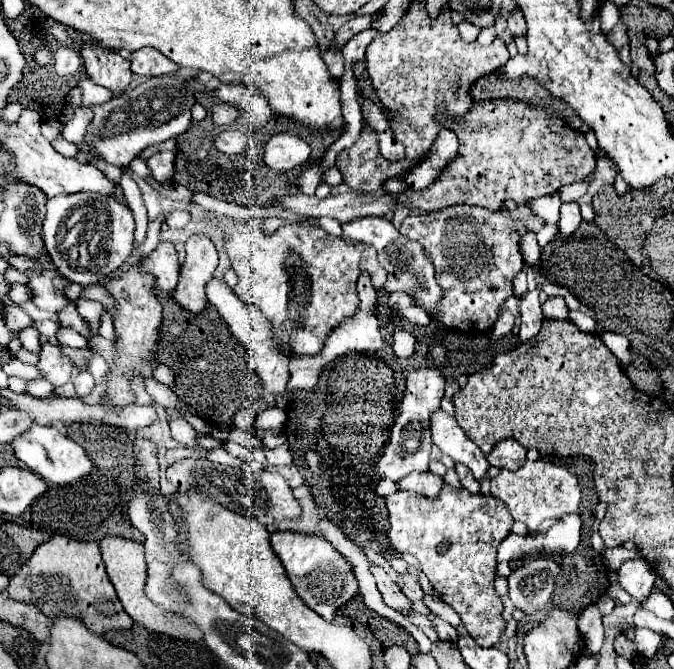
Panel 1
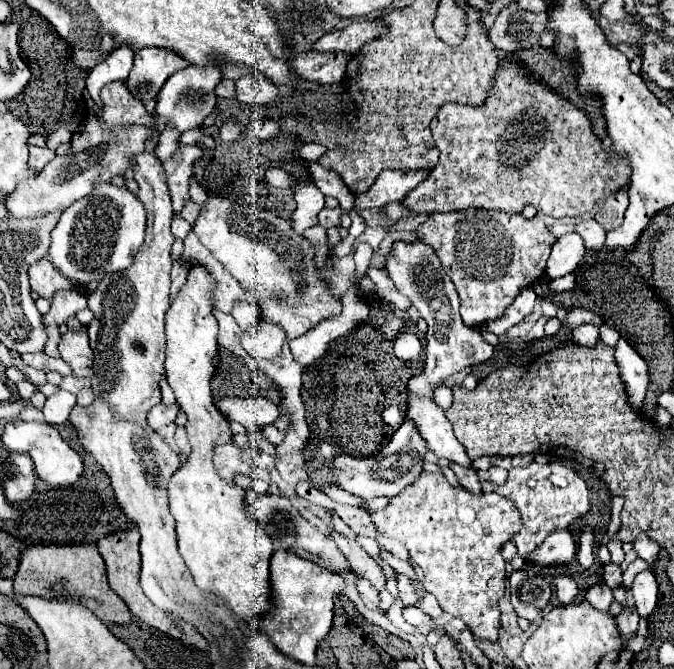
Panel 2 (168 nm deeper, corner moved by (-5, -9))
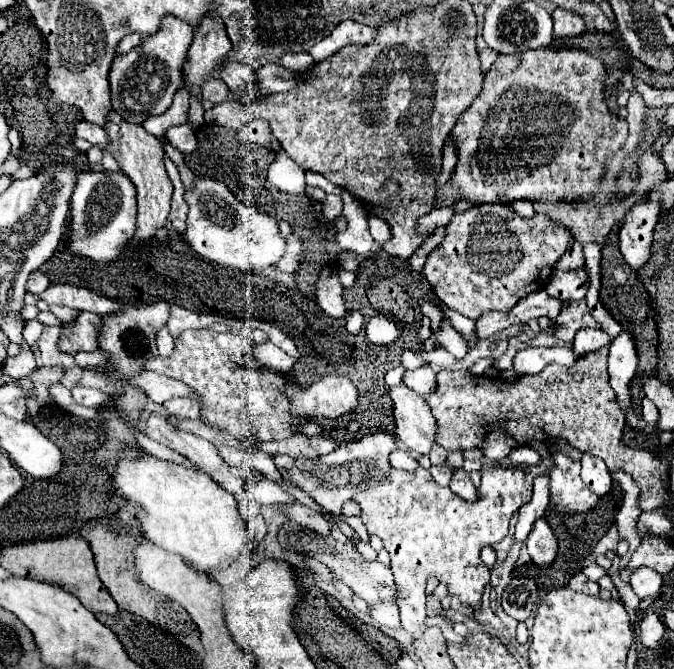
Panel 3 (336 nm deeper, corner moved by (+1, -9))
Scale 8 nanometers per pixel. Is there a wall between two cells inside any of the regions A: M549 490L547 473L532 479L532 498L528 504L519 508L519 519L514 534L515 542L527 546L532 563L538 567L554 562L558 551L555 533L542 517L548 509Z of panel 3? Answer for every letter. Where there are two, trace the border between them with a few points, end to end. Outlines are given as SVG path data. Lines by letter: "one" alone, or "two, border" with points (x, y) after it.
A: two, border (541, 517), (532, 524), (524, 543)

